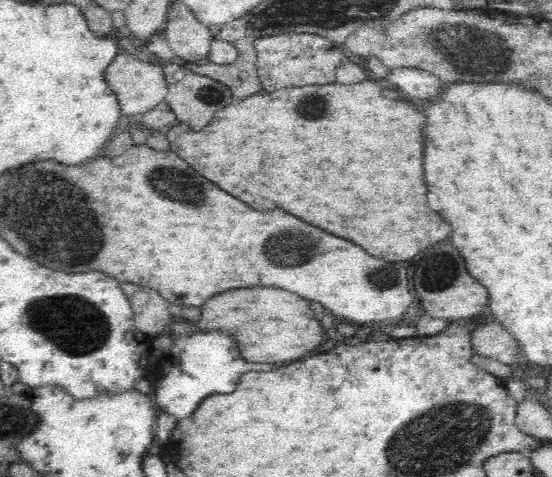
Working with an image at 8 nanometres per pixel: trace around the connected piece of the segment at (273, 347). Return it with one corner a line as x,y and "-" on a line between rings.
271,287
233,289
223,295
215,295
203,305
203,317
197,327
235,331
245,359
255,363
297,361
331,339
305,299

